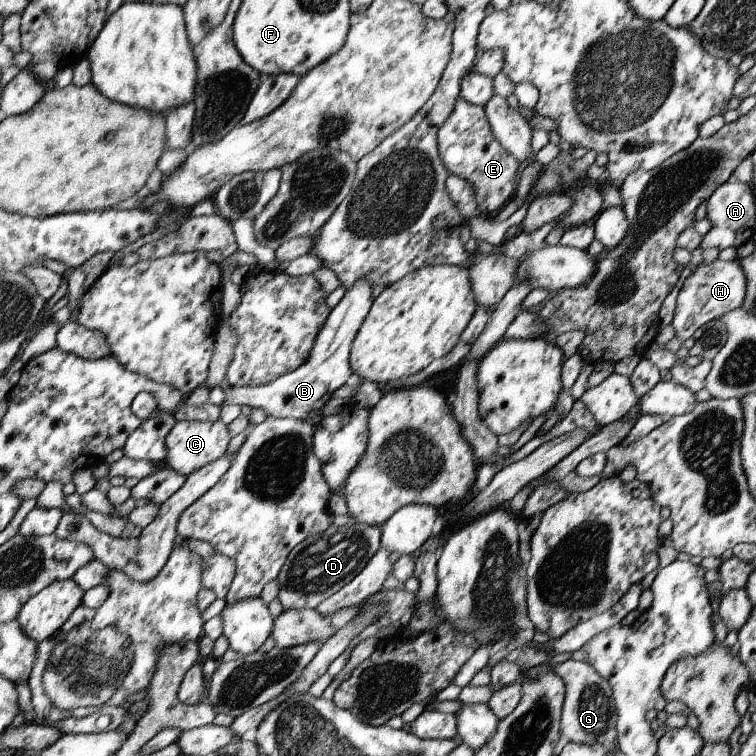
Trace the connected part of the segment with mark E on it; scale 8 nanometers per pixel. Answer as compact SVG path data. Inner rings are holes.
M459 95L452 114L438 130L437 141L439 157L448 174L461 176L472 186L478 210L482 214L489 216L511 200L520 162L496 140L483 106L470 104Z

